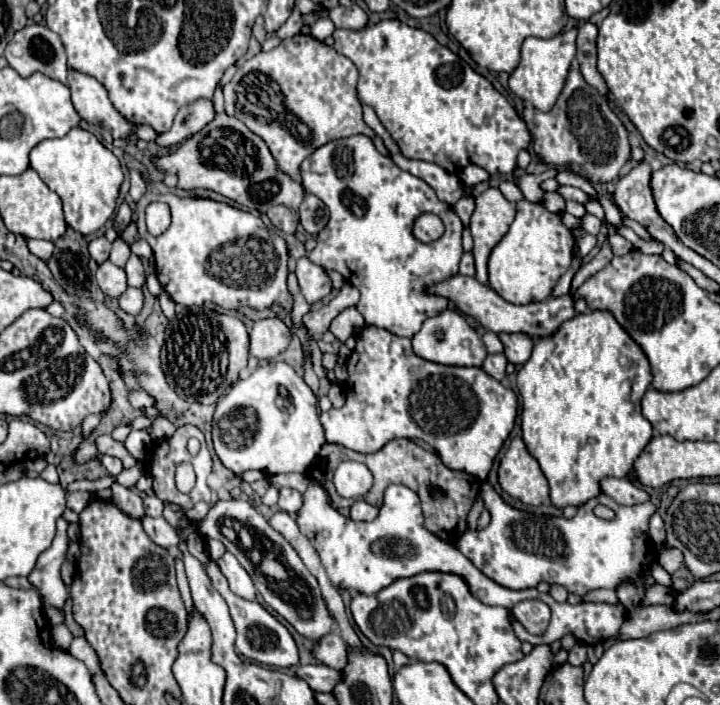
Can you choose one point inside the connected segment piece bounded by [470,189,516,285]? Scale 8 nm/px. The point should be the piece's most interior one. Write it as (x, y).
(493, 214)

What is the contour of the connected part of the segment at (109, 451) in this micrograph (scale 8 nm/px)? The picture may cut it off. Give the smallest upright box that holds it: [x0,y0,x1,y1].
[96,435,136,467]

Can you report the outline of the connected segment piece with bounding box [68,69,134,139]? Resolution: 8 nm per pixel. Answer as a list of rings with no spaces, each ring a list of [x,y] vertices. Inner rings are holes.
[[[68,71],[68,85],[72,91],[72,103],[82,119],[102,125],[112,133],[114,139],[128,139],[132,135],[132,123],[120,115],[110,103],[108,91],[94,77],[80,71]]]

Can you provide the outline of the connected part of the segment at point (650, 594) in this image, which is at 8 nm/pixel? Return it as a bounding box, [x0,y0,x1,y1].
[642,585,674,605]

